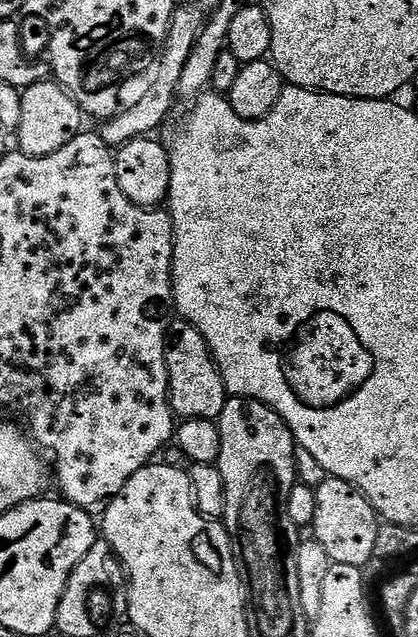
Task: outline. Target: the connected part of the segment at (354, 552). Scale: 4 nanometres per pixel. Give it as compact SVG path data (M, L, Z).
M325 478L321 487L315 488L316 512L312 515L312 523L316 526L315 539L320 542L322 549L330 553L333 563L354 565L367 568L368 562L374 559L374 541L378 538L381 520L370 501L357 491L352 484L341 479Z

